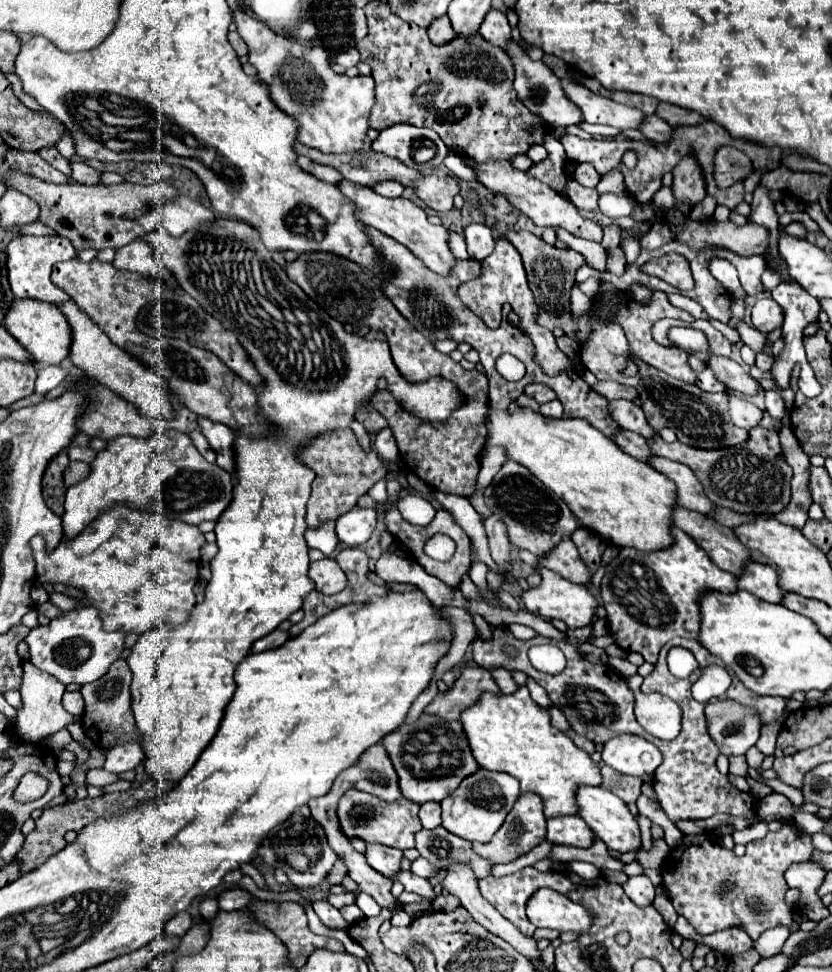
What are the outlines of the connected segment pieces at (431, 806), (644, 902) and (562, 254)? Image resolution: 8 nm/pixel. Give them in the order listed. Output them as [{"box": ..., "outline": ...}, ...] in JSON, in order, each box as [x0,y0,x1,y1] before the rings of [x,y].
[{"box":[418,802,442,830],"outline":[[[426,802],[424,806],[420,806],[420,814],[418,816],[422,820],[422,826],[432,830],[432,828],[436,828],[440,824],[440,814],[442,814],[440,802]]]},{"box":[624,874,654,908],"outline":[[[646,874],[630,876],[628,882],[624,884],[624,892],[632,902],[636,902],[642,908],[652,904],[652,900],[654,900],[654,884]]]},{"box":[504,230,590,342],"outline":[[[508,230],[504,236],[520,252],[522,262],[524,262],[524,266],[528,270],[530,284],[534,286],[532,292],[534,292],[536,304],[540,306],[538,324],[548,328],[548,330],[554,330],[556,326],[560,326],[570,338],[574,338],[578,342],[584,342],[584,330],[586,330],[584,326],[588,324],[590,314],[584,314],[580,320],[572,320],[570,318],[570,290],[572,290],[572,284],[574,284],[572,272],[576,272],[580,266],[584,266],[586,258],[580,252],[576,252],[576,250],[550,246],[550,244],[542,242],[542,238],[536,238],[532,232],[526,232],[526,230],[524,232]]]}]

